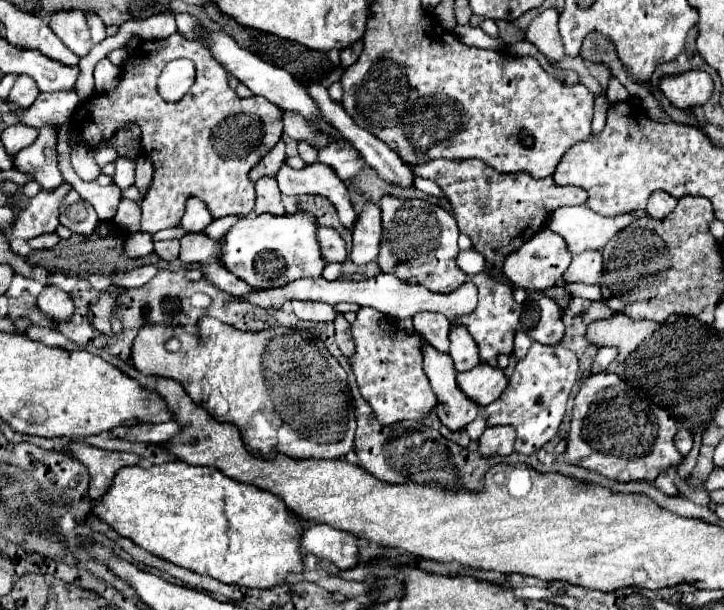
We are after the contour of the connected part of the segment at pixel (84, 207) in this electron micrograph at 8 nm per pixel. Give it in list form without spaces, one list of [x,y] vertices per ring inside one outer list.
[[[70,191],[60,207],[60,223],[74,233],[90,235],[98,223],[96,211],[76,191]]]

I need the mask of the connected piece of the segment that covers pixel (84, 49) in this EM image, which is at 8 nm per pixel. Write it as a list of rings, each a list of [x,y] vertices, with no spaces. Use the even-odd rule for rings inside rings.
[[[54,11],[48,15],[48,27],[78,57],[90,51],[92,41],[82,11]]]

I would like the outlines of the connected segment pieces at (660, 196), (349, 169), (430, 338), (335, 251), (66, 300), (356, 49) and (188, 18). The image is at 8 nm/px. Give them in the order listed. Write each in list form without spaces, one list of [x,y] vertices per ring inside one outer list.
[[[658,190],[653,192],[647,203],[647,214],[654,219],[664,218],[676,207],[676,198],[670,194]]]
[[[342,139],[342,143],[334,141],[334,143],[326,145],[324,149],[320,149],[318,161],[332,167],[342,181],[352,179],[360,171],[366,169],[366,161],[360,157],[360,151],[344,139]]]
[[[416,313],[412,317],[414,331],[420,333],[432,347],[438,351],[448,351],[448,331],[450,331],[450,321],[444,315],[438,313]]]
[[[318,227],[318,241],[322,247],[322,255],[326,261],[344,261],[346,241],[340,237],[340,233],[334,227]]]
[[[56,285],[44,287],[44,291],[38,297],[38,307],[42,313],[46,313],[48,317],[58,319],[58,321],[68,321],[74,311],[74,303],[72,303],[70,295]]]
[[[358,41],[358,43],[354,43],[352,47],[342,49],[342,51],[340,51],[340,65],[342,65],[342,67],[350,67],[350,65],[358,59],[358,55],[360,55],[360,47],[362,47],[362,43]]]
[[[178,13],[175,15],[177,30],[182,37],[186,39],[194,39],[196,43],[202,43],[202,39],[198,39],[198,35],[194,35],[194,27],[198,27],[198,19],[194,15],[188,13]]]

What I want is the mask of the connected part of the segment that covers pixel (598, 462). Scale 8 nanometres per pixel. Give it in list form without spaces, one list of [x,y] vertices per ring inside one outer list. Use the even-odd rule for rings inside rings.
[[[590,375],[574,401],[572,429],[568,433],[566,457],[616,481],[654,481],[658,471],[682,461],[674,447],[676,421],[646,395],[626,385],[618,375]]]

